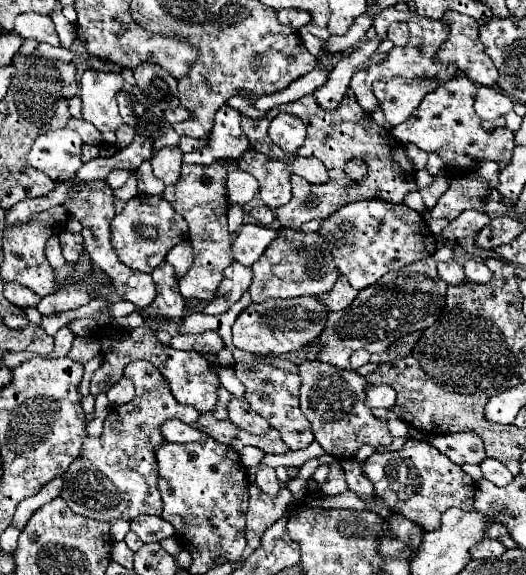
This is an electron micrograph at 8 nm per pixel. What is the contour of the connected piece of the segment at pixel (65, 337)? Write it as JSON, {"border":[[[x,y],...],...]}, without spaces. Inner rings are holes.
{"border":[[[66,324],[66,326],[62,326],[60,330],[58,330],[58,334],[54,336],[54,350],[50,352],[50,356],[52,358],[62,358],[62,356],[66,356],[68,352],[70,352],[70,348],[72,348],[72,342],[74,342],[74,332],[70,330],[70,326]]]}

